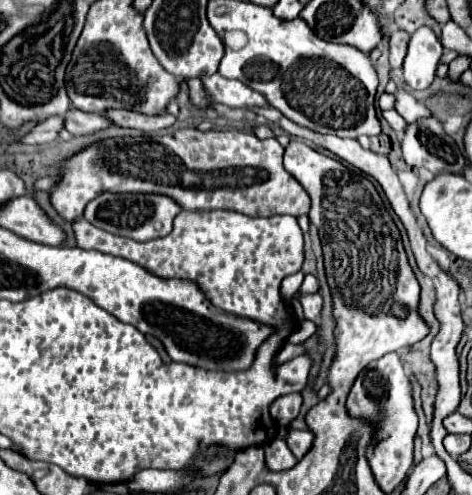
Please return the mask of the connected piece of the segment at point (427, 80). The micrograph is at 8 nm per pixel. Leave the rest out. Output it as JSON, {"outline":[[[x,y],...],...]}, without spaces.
{"outline":[[[422,26],[418,28],[408,44],[404,60],[404,80],[412,90],[426,90],[436,78],[436,68],[442,56],[442,44],[436,34]]]}

